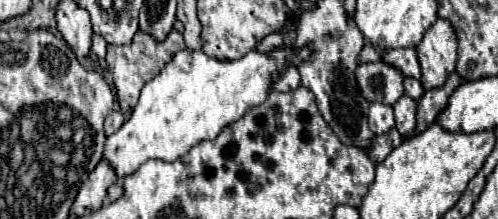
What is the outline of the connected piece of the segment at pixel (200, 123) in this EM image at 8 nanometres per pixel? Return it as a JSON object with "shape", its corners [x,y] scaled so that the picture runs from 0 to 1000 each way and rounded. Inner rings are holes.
{"shape":[[[582,192],[534,247],[506,228],[470,283],[422,265],[406,228],[361,228],[321,338],[285,402],[281,457],[245,584],[213,630],[209,721],[229,758],[241,813],[265,795],[301,721],[333,740],[361,721],[398,648],[430,639],[454,575],[486,539],[510,484],[522,484],[566,329],[578,301],[602,301],[622,247],[618,210],[598,219]]]}

